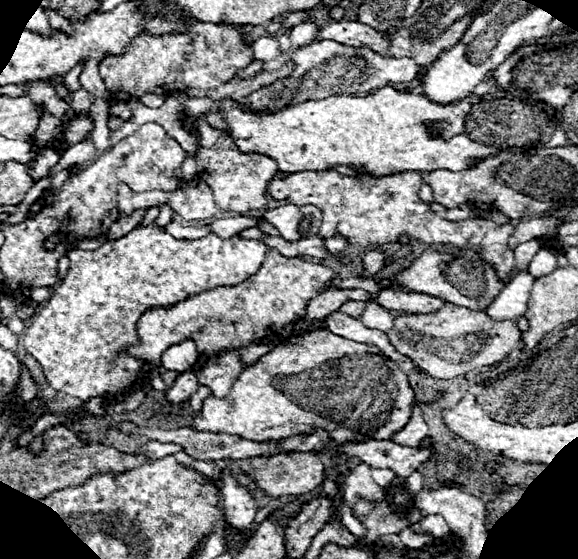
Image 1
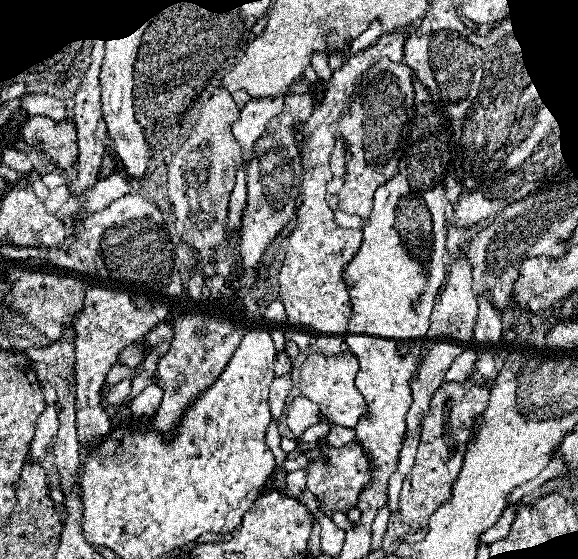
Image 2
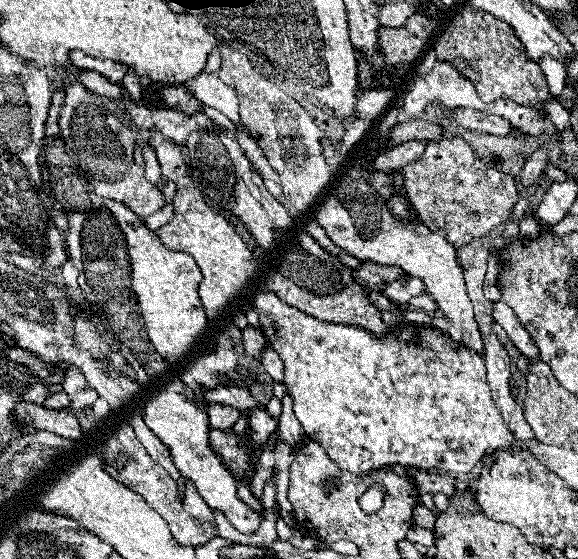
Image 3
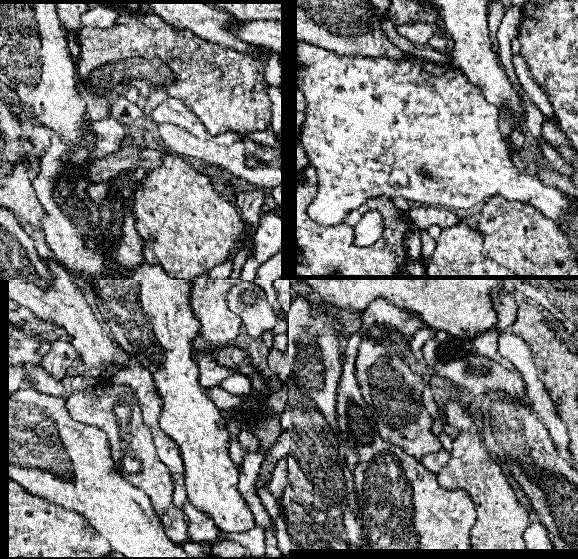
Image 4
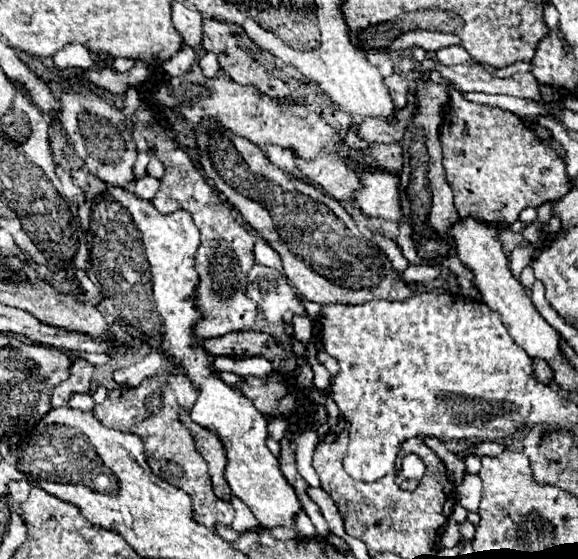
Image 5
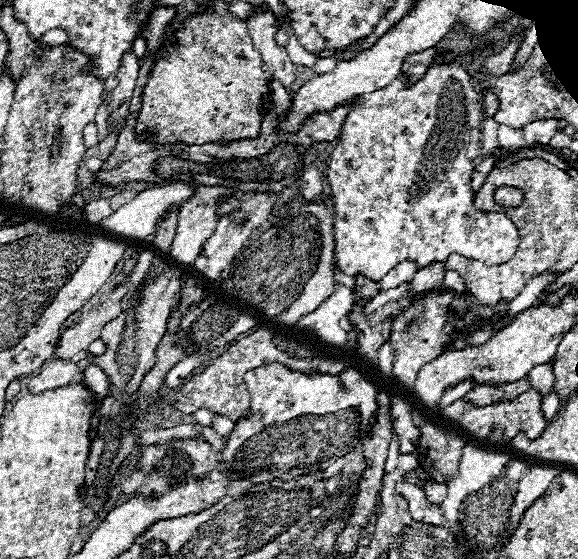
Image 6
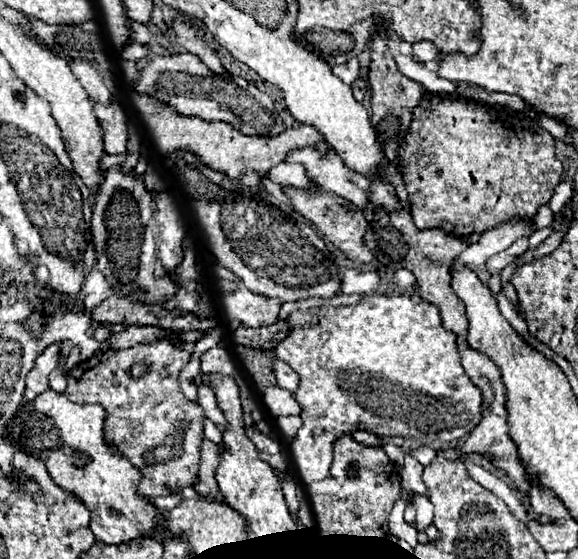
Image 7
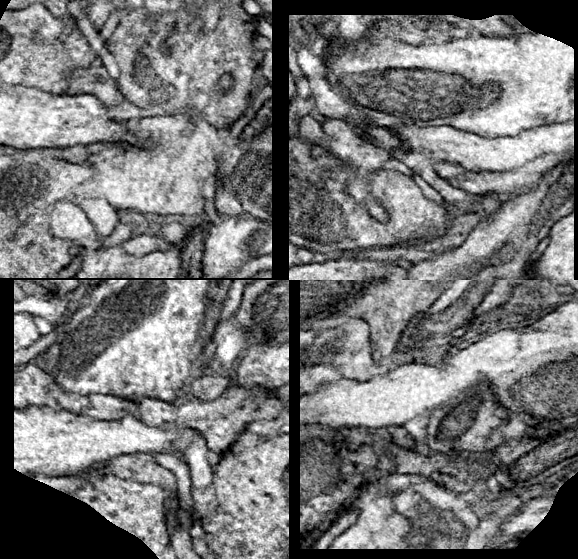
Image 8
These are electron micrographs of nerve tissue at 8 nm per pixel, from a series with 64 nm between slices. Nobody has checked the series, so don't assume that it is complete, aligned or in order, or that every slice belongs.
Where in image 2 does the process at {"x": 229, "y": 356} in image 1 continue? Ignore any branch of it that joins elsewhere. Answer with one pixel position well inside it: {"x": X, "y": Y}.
{"x": 133, "y": 355}

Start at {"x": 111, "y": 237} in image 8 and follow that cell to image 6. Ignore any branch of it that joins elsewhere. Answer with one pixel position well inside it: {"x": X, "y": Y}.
{"x": 423, "y": 281}

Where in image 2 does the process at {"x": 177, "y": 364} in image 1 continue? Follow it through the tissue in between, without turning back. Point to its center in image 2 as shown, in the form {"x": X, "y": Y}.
{"x": 144, "y": 406}

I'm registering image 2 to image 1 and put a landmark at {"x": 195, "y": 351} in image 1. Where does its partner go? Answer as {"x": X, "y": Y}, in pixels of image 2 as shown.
{"x": 156, "y": 386}

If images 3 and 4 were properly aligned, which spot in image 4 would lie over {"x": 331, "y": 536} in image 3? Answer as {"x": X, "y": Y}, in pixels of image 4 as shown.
{"x": 323, "y": 261}

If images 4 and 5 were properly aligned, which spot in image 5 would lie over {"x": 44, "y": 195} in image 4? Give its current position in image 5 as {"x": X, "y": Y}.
{"x": 343, "y": 158}

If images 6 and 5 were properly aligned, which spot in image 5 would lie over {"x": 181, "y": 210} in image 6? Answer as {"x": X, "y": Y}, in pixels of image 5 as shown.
{"x": 379, "y": 146}

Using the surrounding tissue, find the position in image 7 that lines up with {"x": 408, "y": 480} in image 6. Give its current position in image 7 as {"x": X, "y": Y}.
{"x": 69, "y": 347}

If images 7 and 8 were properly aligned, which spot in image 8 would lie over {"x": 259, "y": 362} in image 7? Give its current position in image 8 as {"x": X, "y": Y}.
{"x": 175, "y": 228}

